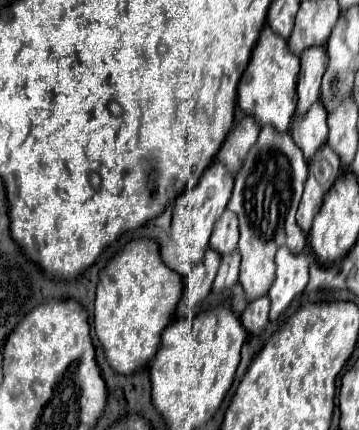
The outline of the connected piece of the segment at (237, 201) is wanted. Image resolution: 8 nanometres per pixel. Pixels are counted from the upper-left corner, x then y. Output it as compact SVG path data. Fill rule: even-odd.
M266 125L234 179L234 191L228 203L228 209L234 211L240 221L240 285L244 287L248 301L254 301L270 291L276 271L274 255L282 245L288 245L294 253L300 253L306 245L306 235L296 223L296 209L306 177L308 163L304 161L302 151L294 145L290 133L278 133Z

